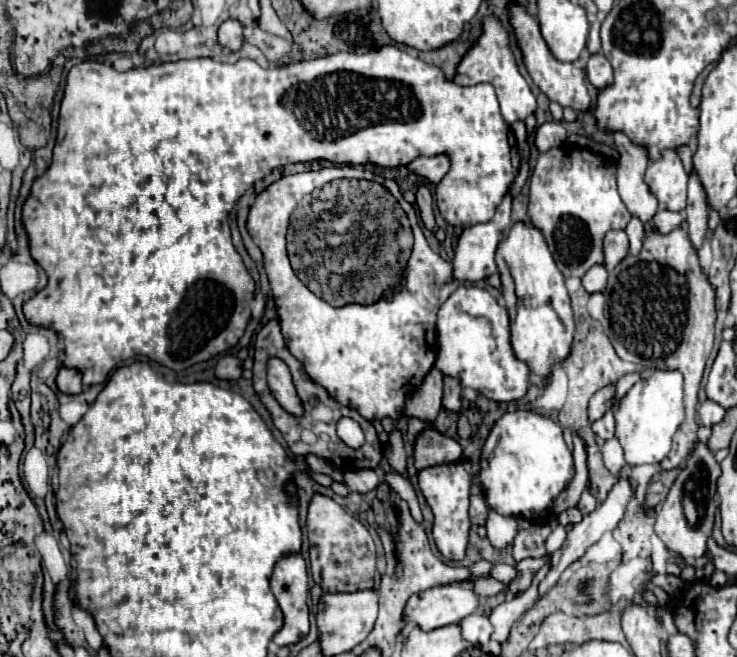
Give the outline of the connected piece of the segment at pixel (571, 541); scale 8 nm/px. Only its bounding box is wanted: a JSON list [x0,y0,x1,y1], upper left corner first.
[539,466,635,594]

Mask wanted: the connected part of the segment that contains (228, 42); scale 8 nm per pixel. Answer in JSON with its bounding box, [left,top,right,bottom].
[219,20,243,50]

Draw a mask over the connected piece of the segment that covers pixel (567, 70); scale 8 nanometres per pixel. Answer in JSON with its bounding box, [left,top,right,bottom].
[511,4,591,112]

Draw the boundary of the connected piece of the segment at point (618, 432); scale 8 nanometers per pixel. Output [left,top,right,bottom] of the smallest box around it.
[615,370,685,464]

